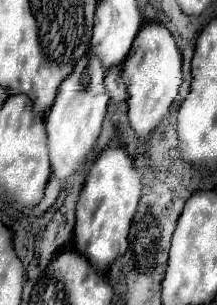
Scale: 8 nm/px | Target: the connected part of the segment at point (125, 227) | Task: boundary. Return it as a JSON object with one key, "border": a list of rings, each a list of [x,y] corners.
{"border":[[[113,139],[91,165],[77,201],[75,247],[85,253],[85,257],[89,257],[89,261],[93,261],[93,265],[97,265],[101,271],[105,271],[117,255],[123,255],[127,251],[129,225],[137,211],[141,187],[141,175],[135,171],[133,159],[125,147]]]}

